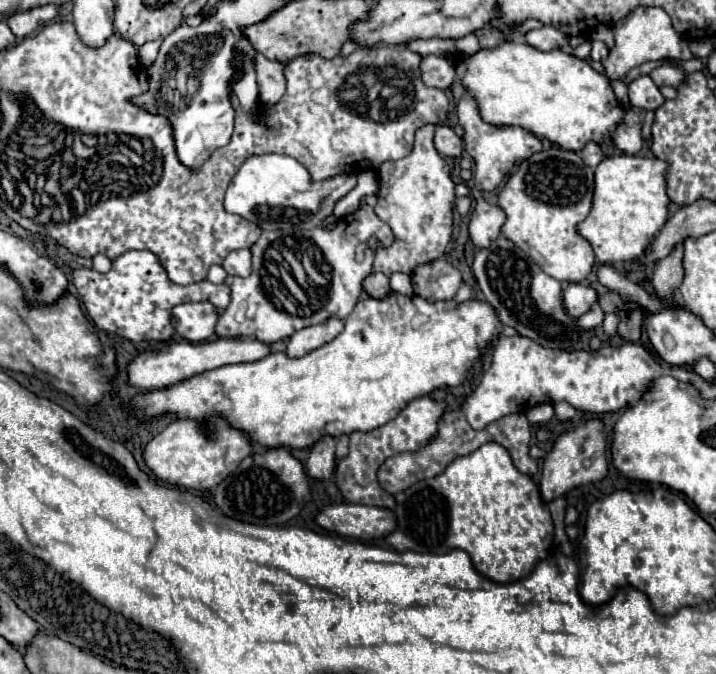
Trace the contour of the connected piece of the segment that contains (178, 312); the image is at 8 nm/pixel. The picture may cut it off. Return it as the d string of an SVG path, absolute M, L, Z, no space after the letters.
M209 302L179 304L173 308L173 326L189 342L203 342L213 336L219 312Z

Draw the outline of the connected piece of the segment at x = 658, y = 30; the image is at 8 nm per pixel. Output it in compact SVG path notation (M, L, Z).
M655 6L635 8L621 22L613 26L613 32L615 32L615 46L609 52L609 58L603 62L607 78L611 80L621 80L631 68L641 66L643 62L649 62L649 60L661 60L661 58L689 60L693 58L687 40L673 30L671 18L663 8L655 8Z

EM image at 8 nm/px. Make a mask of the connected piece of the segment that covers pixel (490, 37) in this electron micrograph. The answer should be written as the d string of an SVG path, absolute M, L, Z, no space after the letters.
M487 26L487 28L483 28L483 30L475 32L475 34L479 36L483 48L493 48L493 46L497 46L499 42L505 40L505 32L507 32L507 30L495 30L495 28Z

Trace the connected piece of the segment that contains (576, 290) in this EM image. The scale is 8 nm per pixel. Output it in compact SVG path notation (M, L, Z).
M569 284L569 288L563 292L563 306L567 308L567 314L575 320L585 312L589 312L595 302L597 302L597 290L591 286Z

